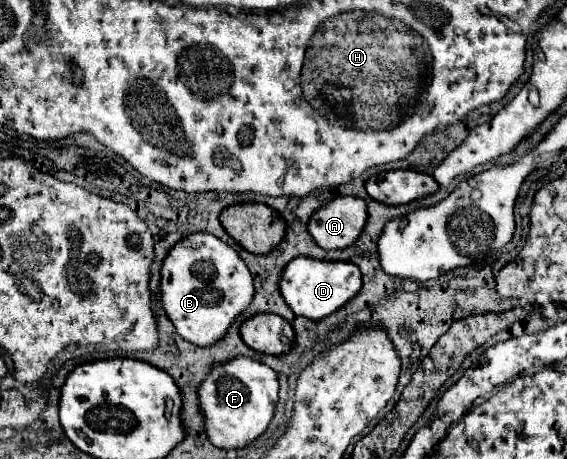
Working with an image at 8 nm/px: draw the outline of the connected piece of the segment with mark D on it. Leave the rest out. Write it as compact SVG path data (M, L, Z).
M299 256L291 260L281 274L279 292L287 306L297 314L311 320L321 320L323 316L339 310L345 306L361 288L361 272L357 266L349 262L329 262L329 260L317 260Z

